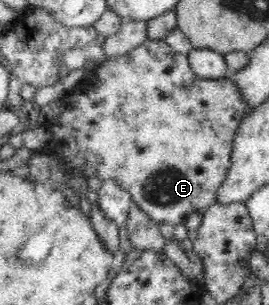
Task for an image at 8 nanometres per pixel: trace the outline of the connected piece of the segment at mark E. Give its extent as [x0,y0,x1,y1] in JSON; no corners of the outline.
[21,38,246,231]

